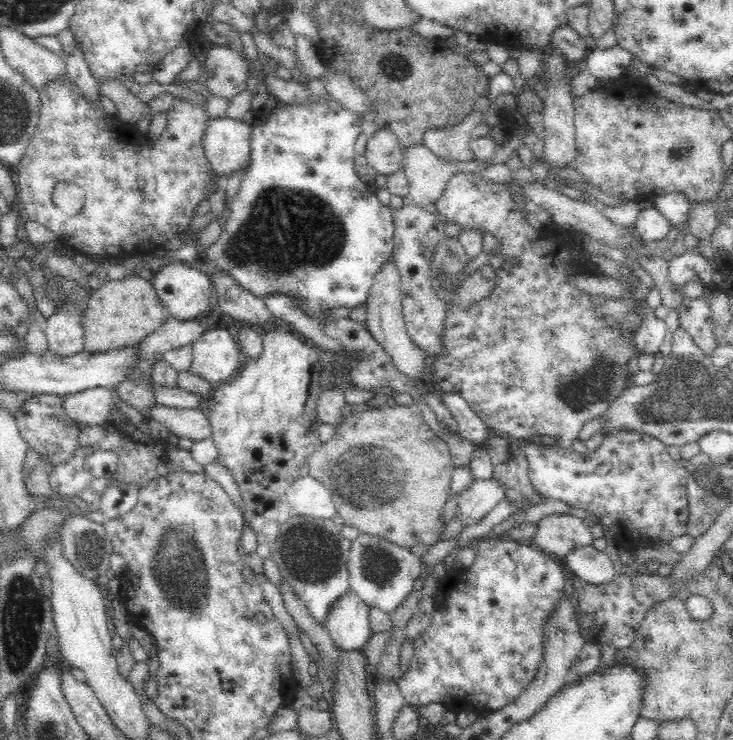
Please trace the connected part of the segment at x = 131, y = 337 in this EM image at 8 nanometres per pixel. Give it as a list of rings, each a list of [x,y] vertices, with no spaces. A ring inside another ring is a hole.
[[[128,275],[121,280],[107,279],[102,281],[98,288],[91,291],[88,308],[83,322],[84,351],[92,353],[104,353],[112,350],[120,350],[128,346],[140,343],[146,336],[152,335],[160,326],[163,326],[171,318],[171,313],[163,305],[159,294],[156,293],[154,284],[139,275]]]

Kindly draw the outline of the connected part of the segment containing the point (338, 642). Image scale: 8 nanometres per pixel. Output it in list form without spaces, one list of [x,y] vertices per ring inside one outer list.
[[[352,590],[332,604],[324,625],[334,646],[345,651],[361,651],[373,633],[370,607]]]

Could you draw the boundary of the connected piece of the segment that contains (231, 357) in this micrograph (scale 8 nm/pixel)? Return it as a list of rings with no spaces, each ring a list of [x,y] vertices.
[[[212,326],[194,345],[192,363],[188,372],[204,378],[212,386],[229,381],[235,374],[240,365],[239,343],[236,336],[228,328],[218,328]]]

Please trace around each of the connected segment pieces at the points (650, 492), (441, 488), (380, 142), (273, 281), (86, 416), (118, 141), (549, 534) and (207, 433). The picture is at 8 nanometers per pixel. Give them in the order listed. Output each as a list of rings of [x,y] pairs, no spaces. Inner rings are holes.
[[[620,432],[608,436],[592,454],[580,455],[574,450],[564,452],[556,446],[537,446],[528,444],[523,447],[528,459],[529,479],[537,494],[546,498],[561,500],[570,508],[586,509],[599,520],[604,534],[622,534],[624,525],[632,532],[644,532],[655,544],[670,546],[669,542],[685,534],[688,528],[689,502],[687,501],[687,470],[680,460],[674,460],[666,451],[664,443],[644,433]]]
[[[396,403],[395,406],[384,404],[362,412],[355,410],[353,413],[346,415],[340,426],[336,429],[334,436],[330,440],[318,440],[316,450],[307,456],[305,462],[309,466],[309,475],[328,487],[328,490],[332,493],[337,515],[344,519],[344,524],[358,528],[360,533],[383,536],[388,540],[394,541],[396,544],[402,545],[402,547],[410,548],[416,544],[430,546],[440,541],[440,532],[445,528],[444,521],[442,521],[440,516],[444,512],[448,496],[451,495],[450,480],[455,469],[454,463],[452,463],[450,458],[447,444],[430,429],[426,421],[424,421],[424,417],[422,417],[420,408],[414,403],[409,406],[402,406]]]
[[[388,129],[376,130],[370,136],[364,155],[379,177],[384,178],[387,174],[401,169],[402,149],[396,135]]]
[[[314,98],[310,106],[281,104],[281,108],[277,112],[259,113],[263,117],[262,120],[258,121],[257,124],[251,124],[250,164],[242,175],[236,195],[231,200],[230,216],[222,224],[222,232],[220,232],[218,240],[214,244],[210,244],[210,248],[204,250],[205,256],[209,262],[214,262],[219,270],[223,270],[223,272],[232,276],[244,290],[252,293],[253,296],[260,299],[272,296],[272,294],[292,297],[292,299],[296,299],[298,307],[308,317],[319,316],[339,307],[355,309],[358,306],[363,306],[368,301],[376,274],[392,256],[395,230],[391,208],[382,204],[376,197],[376,193],[370,192],[366,183],[362,182],[356,170],[354,170],[354,144],[362,132],[360,128],[362,118],[346,111],[344,107],[340,107],[340,104],[332,98],[327,101]]]
[[[104,387],[92,388],[74,394],[62,395],[64,414],[74,424],[103,425],[112,404],[111,392]]]
[[[56,78],[39,90],[40,117],[36,132],[31,136],[25,155],[16,165],[17,204],[24,217],[42,224],[56,234],[60,245],[74,253],[93,254],[109,259],[127,259],[156,252],[166,242],[178,238],[188,229],[200,200],[208,195],[216,177],[208,157],[204,152],[204,132],[208,127],[207,108],[195,104],[192,100],[176,97],[174,106],[168,111],[168,126],[160,140],[150,140],[138,132],[134,123],[120,122],[118,117],[108,116],[100,106],[100,100],[88,102],[78,86],[68,78]],[[58,182],[76,184],[83,195],[80,212],[68,215],[52,201],[52,190]]]
[[[550,514],[542,518],[536,527],[536,544],[545,553],[561,560],[574,547],[591,545],[594,540],[584,519],[568,514]]]
[[[154,404],[145,414],[146,420],[152,419],[164,425],[172,435],[200,441],[212,437],[212,427],[204,407],[185,409]]]

